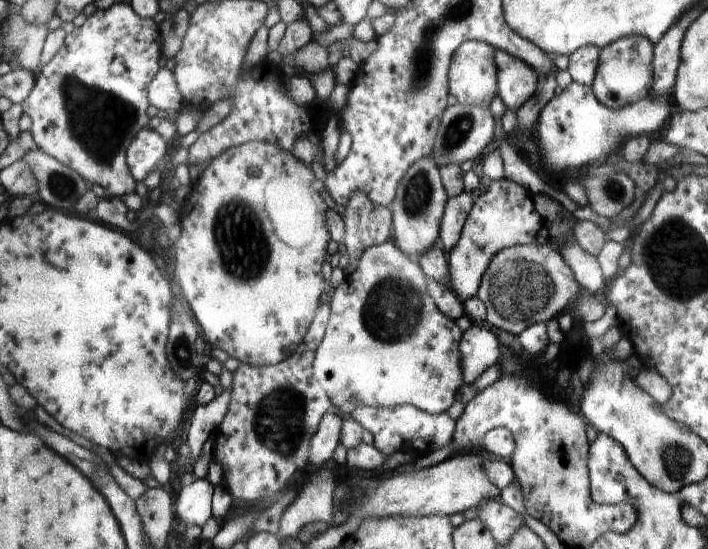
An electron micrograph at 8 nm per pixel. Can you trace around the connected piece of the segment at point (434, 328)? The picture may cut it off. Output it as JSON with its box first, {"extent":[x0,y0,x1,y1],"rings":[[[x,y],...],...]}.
{"extent":[315,242,465,416],"rings":[[[393,242],[367,248],[359,260],[359,268],[347,274],[345,282],[335,290],[331,306],[333,312],[327,324],[327,336],[321,342],[315,358],[315,374],[337,408],[351,416],[357,408],[365,406],[417,406],[439,416],[459,402],[459,392],[465,384],[461,352],[465,332],[461,332],[457,322],[445,316],[445,312],[441,312],[433,300],[429,292],[429,276],[419,260],[411,258]]]}

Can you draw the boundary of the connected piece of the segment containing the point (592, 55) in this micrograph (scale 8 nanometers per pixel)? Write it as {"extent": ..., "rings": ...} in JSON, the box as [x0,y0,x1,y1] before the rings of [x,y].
{"extent":[567,46,601,88],"rings":[[[585,46],[585,48],[577,48],[577,50],[569,56],[567,72],[571,74],[573,82],[583,84],[583,86],[587,86],[587,88],[593,84],[593,80],[597,78],[599,54],[601,54],[601,48]]]}

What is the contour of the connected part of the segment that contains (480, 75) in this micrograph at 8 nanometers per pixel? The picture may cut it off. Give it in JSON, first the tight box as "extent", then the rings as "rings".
{"extent":[449,42,499,108],"rings":[[[465,42],[453,58],[449,80],[451,80],[451,94],[457,98],[459,104],[471,104],[471,106],[485,104],[489,108],[493,98],[499,96],[497,48],[485,42]]]}

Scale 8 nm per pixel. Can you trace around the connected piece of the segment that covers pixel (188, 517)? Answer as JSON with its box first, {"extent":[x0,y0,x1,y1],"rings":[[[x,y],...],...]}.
{"extent":[177,480,215,530],"rings":[[[197,480],[191,486],[181,488],[177,498],[177,514],[187,526],[199,526],[201,530],[209,524],[213,518],[213,490],[215,486],[209,484],[209,480]]]}

